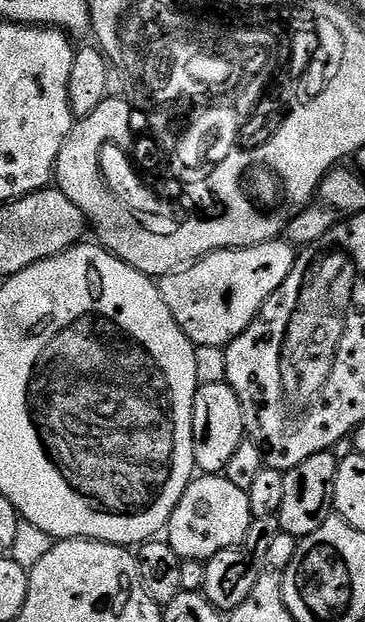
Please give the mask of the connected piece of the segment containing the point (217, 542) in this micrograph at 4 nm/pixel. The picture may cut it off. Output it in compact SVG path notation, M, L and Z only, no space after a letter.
M199 475L187 484L177 507L173 507L165 540L169 547L173 547L180 561L206 563L213 559L213 555L229 547L237 547L237 543L245 539L245 531L249 531L252 520L247 490L229 483L226 475Z

